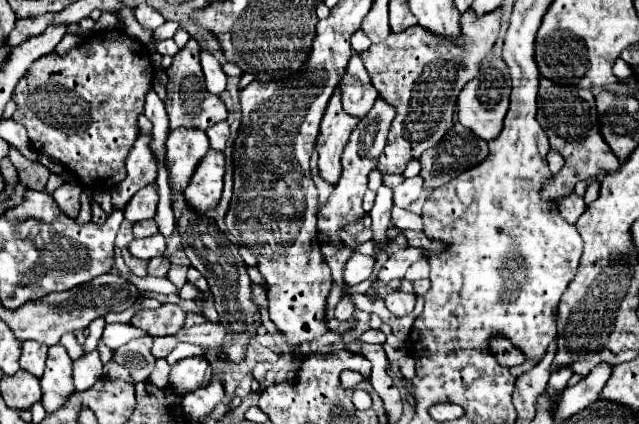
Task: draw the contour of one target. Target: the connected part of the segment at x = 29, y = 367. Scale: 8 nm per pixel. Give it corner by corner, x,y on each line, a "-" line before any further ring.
25,341
23,343
23,355
21,355
21,369
29,371
41,379
41,375
45,371
47,349
49,349
47,345
41,345
35,341

